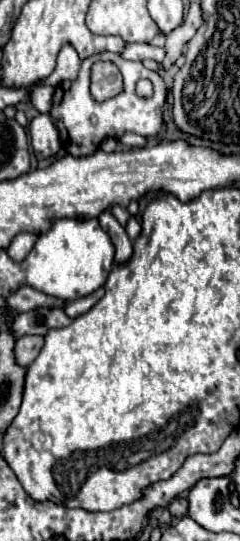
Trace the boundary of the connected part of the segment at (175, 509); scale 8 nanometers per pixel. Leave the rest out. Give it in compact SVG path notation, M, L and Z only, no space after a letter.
M177 497L177 499L173 499L171 501L171 505L169 505L169 513L173 515L173 517L185 517L187 515L187 499L185 497Z

